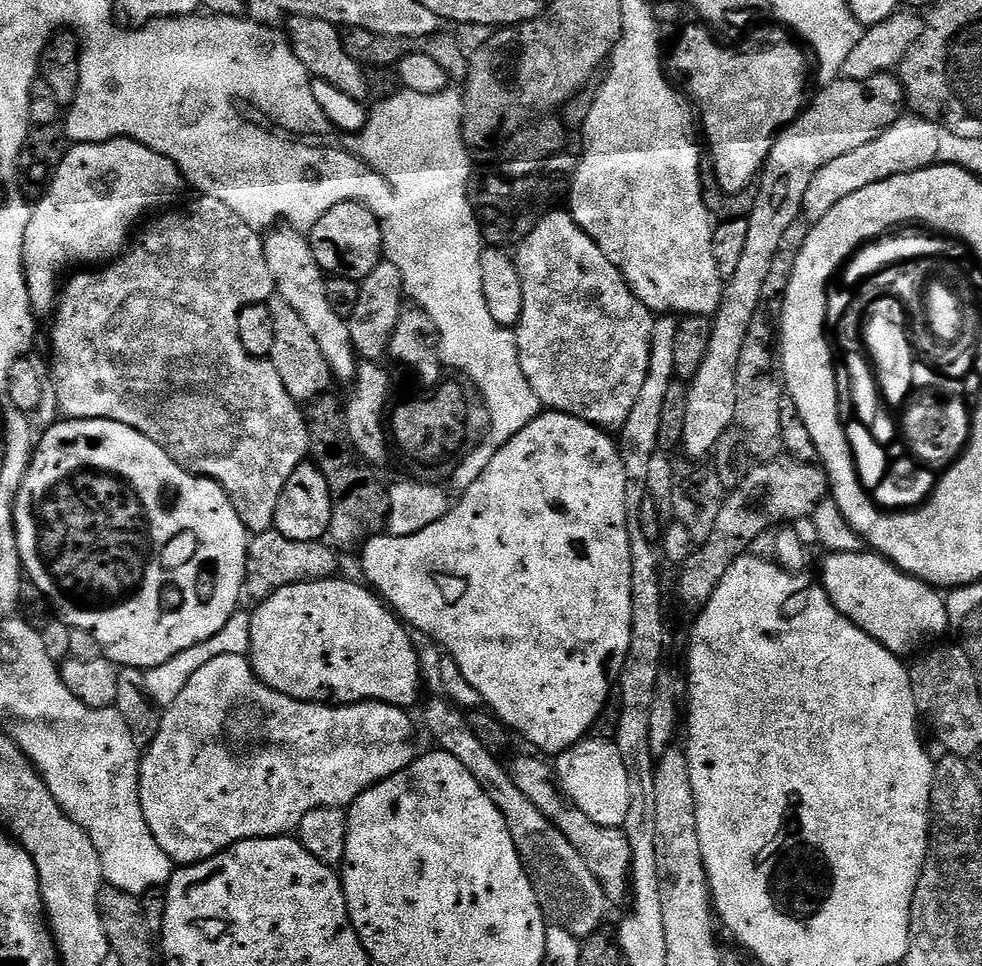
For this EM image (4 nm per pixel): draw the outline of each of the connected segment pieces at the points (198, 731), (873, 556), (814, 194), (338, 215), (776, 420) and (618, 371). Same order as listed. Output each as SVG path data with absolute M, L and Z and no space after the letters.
M248 656L213 658L210 662L206 662L206 666L202 666L202 670L198 670L198 674L194 674L194 678L190 678L190 682L186 682L186 690L178 694L176 701L163 709L158 734L143 753L140 761L140 801L142 812L146 814L146 826L150 826L150 834L154 834L158 846L166 850L166 854L176 866L201 864L212 856L219 856L231 844L237 844L243 840L295 833L302 818L306 818L310 810L347 809L349 804L354 803L365 790L373 788L379 780L390 778L412 764L418 755L418 749L412 741L412 720L408 715L405 709L395 708L392 704L365 702L333 706L295 700L262 683L252 669Z
M834 552L825 555L822 583L830 602L854 626L893 650L931 645L948 628L950 605L933 585L909 576L878 552Z
M915 114L901 115L885 132L878 134L874 142L866 142L866 146L858 146L858 150L850 150L850 154L842 154L842 158L834 158L834 162L826 162L814 178L810 178L810 186L806 186L802 216L805 221L815 222L826 218L842 198L850 198L854 190L862 190L862 186L870 186L874 182L882 182L891 176L906 174L914 170L928 168L938 161L938 134L941 129L929 120Z
M353 200L334 206L307 233L318 266L328 276L341 276L351 280L364 280L378 266L384 256L384 239L380 220L364 204Z
M798 219L782 234L778 251L774 253L774 263L770 274L762 285L762 298L750 330L746 330L746 343L742 346L742 358L738 358L738 386L736 387L736 423L746 437L746 450L750 450L753 461L765 464L785 455L782 442L782 398L786 395L784 382L784 361L780 346L780 322L784 311L784 292L794 274L798 254L808 236L809 225Z
M556 211L545 212L514 252L522 282L522 312L514 327L522 374L545 409L582 418L595 428L619 430L648 377L654 314L632 293L618 266L598 250L594 238L574 222L571 211Z

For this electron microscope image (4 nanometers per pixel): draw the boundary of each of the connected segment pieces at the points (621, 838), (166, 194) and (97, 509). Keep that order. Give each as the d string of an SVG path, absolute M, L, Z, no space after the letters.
M516 756L512 764L507 765L514 786L518 786L518 790L522 790L522 794L530 798L530 802L534 802L534 806L538 806L538 810L542 810L542 814L546 814L546 818L554 822L558 830L562 830L566 842L570 842L574 850L582 854L582 862L590 866L590 874L594 874L598 886L602 886L609 905L616 906L623 900L625 903L630 896L632 855L624 829L598 826L598 822L586 818L586 814L582 814L582 810L578 810L578 806L564 795L559 783L554 779L553 765L549 761L548 764L544 761L547 759L532 756Z
M118 136L114 140L103 140L102 142L94 142L93 144L73 143L71 147L65 151L64 157L60 159L60 165L54 169L50 179L47 181L46 187L43 189L43 191L45 190L44 197L37 202L36 208L34 204L28 216L26 238L24 239L24 277L26 278L26 286L30 294L32 310L36 313L37 317L44 318L45 316L45 318L48 318L53 315L58 303L56 295L62 284L62 280L59 280L59 276L62 275L61 277L63 277L65 273L69 271L67 268L70 267L71 264L80 264L76 266L100 266L105 262L115 260L121 252L125 251L126 245L129 243L130 235L128 236L128 231L130 231L140 219L143 221L145 217L149 215L147 212L150 211L151 208L157 207L156 209L159 209L161 206L171 205L168 203L179 194L180 187L185 187L185 184L186 181L184 177L181 176L178 168L174 166L174 162L170 162L168 158L162 154L158 154L154 150L150 150L150 146L146 146L137 140L131 140L125 136Z
M60 418L57 424L50 425L42 432L36 452L26 470L26 478L22 478L22 486L18 490L16 537L23 575L32 580L38 590L42 590L59 619L71 629L77 628L94 634L100 643L101 653L120 668L147 670L162 666L162 662L170 662L174 654L182 654L182 650L190 650L190 646L198 646L198 642L214 638L214 634L218 634L218 630L222 630L222 626L226 626L226 622L230 622L230 618L241 607L240 595L243 597L246 592L244 579L250 533L238 510L234 510L226 490L222 490L218 482L180 468L178 462L174 462L170 454L146 438L146 434L122 422Z

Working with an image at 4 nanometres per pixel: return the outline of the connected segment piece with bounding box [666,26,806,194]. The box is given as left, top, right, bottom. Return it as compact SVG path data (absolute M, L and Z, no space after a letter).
M699 27L681 34L666 64L684 83L687 99L696 103L699 123L704 123L702 136L708 139L712 151L715 183L723 192L735 194L761 175L773 140L805 107L804 56L792 44L776 44L761 52L735 52L715 44L713 33L707 27Z

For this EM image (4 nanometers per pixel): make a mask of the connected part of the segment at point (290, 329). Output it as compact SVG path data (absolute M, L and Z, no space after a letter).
M273 296L267 303L270 314L274 318L274 350L270 357L274 370L278 370L278 378L282 378L282 386L286 386L289 394L297 402L315 401L316 397L323 396L334 384L332 367L322 358L322 350L318 342L314 342L314 334L303 324L302 318L280 296Z

